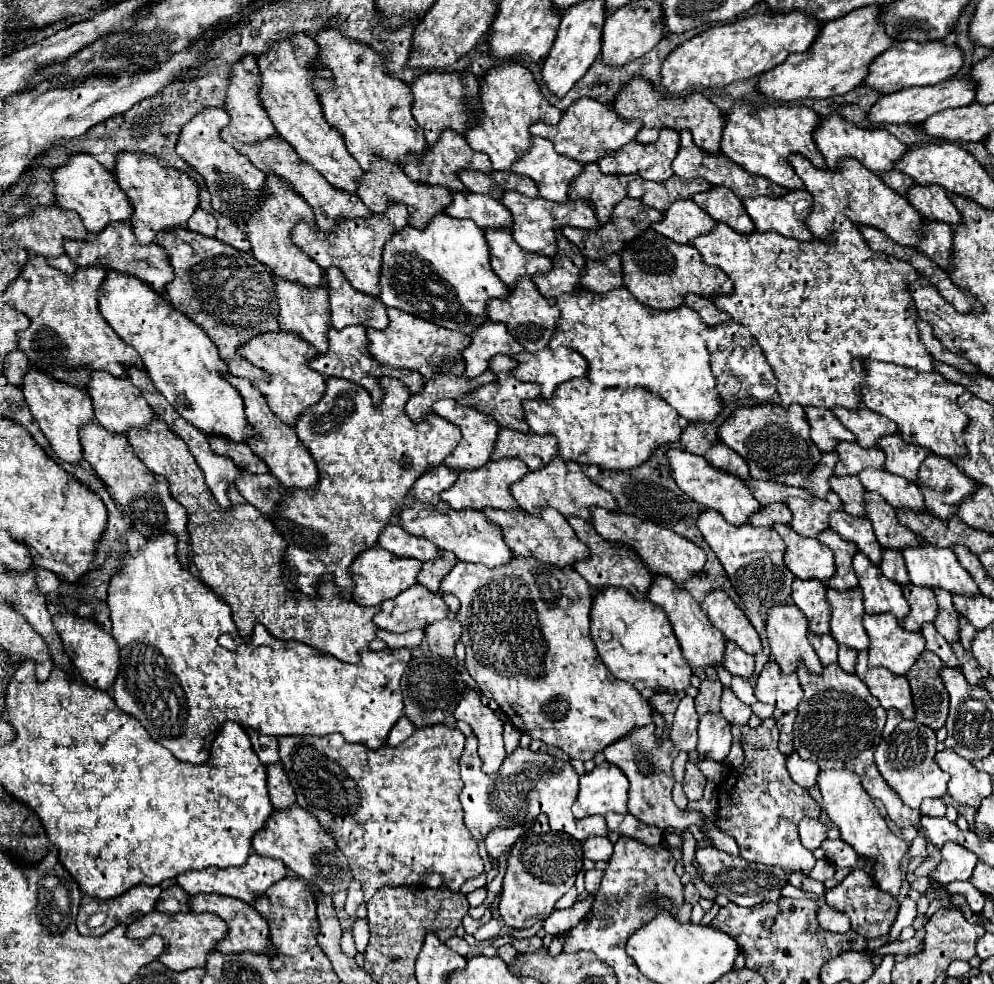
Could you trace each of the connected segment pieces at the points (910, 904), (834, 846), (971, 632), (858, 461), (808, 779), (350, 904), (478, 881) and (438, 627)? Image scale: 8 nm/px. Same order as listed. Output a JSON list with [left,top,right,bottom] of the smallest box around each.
[[885,898,917,944],[821,840,857,868],[959,616,975,650],[835,442,885,474],[787,752,819,788],[345,880,363,916],[461,872,487,895],[425,618,462,660]]

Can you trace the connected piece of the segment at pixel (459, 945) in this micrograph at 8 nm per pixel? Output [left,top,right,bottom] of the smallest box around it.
[445,936,471,958]

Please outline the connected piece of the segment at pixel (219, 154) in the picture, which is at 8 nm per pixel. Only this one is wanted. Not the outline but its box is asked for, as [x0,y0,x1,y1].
[177,108,265,222]

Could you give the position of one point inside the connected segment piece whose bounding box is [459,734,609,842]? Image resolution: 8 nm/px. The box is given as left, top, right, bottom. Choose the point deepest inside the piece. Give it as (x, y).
(529, 783)

